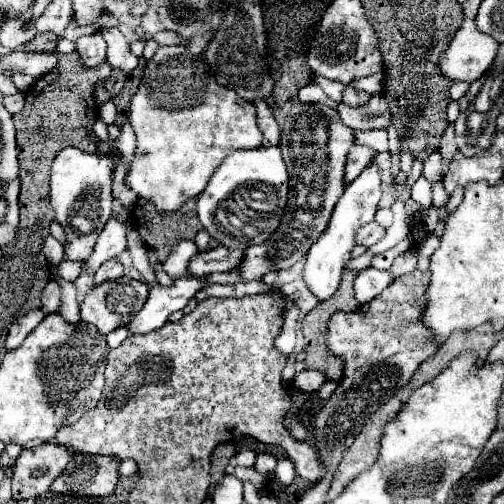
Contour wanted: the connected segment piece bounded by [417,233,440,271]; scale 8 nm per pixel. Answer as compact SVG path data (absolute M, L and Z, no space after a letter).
M430 233L427 236L427 239L424 240L418 246L418 261L417 261L417 269L421 271L428 270L430 257L432 254L439 248L440 240L433 233Z

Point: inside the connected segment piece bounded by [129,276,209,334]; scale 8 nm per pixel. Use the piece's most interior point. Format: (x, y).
(163, 300)

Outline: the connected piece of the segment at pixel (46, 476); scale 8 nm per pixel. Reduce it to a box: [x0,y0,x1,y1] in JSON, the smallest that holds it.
[13,444,73,500]

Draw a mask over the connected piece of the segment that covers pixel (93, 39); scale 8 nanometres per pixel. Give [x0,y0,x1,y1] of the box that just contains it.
[77,34,107,68]

